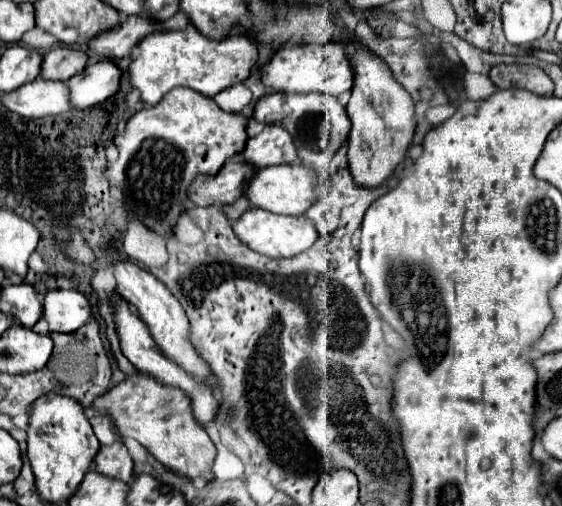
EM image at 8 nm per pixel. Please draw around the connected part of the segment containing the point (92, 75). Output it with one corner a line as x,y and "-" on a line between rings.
104,60
88,66
84,72
72,76
68,86
70,106
76,110
84,110
104,102
106,98
114,96
120,86
120,70
114,62

